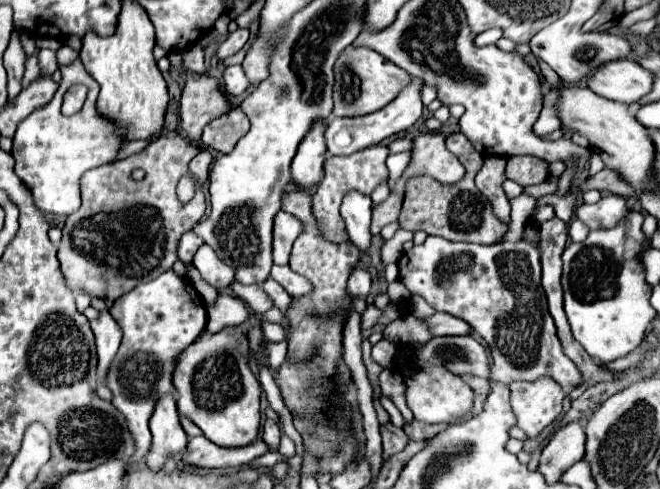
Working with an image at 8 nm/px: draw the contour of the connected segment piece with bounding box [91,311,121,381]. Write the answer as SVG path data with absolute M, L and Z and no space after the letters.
M99 311L99 317L95 321L91 321L91 329L93 329L95 341L97 341L99 381L105 381L105 371L109 369L109 363L111 363L111 359L117 353L119 343L121 343L121 329L117 327L117 323L109 315L109 311Z

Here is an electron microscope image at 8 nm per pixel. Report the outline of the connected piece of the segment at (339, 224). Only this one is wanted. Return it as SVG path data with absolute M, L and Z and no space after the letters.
M367 147L365 151L357 151L353 155L347 155L347 157L329 157L325 161L325 177L323 181L319 183L315 195L313 195L313 213L315 217L319 219L319 227L325 235L325 239L337 243L337 241L347 241L349 235L345 231L345 223L339 215L339 205L341 205L341 199L347 191L351 189L357 189L365 195L371 195L371 191L375 189L375 185L379 181L383 181L389 171L385 167L385 159L387 159L389 151L387 147Z

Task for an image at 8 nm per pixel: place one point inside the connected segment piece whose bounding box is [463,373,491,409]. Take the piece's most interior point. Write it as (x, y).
(481, 386)

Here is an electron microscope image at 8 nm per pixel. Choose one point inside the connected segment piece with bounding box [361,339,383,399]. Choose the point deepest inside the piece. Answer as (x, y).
(373, 370)

